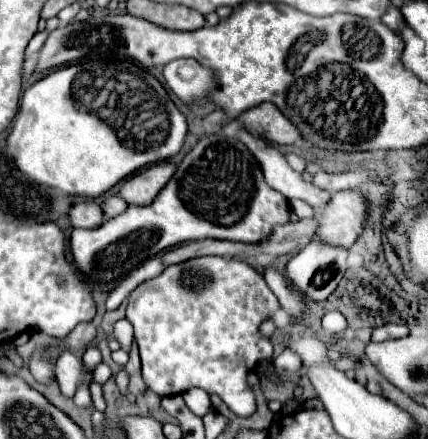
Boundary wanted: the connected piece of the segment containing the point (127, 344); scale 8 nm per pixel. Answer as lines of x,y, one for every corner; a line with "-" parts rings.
119,319
115,323
115,329
113,329
113,335
115,339
121,343
121,347
129,353
131,351
131,343
133,343
133,327
127,319

